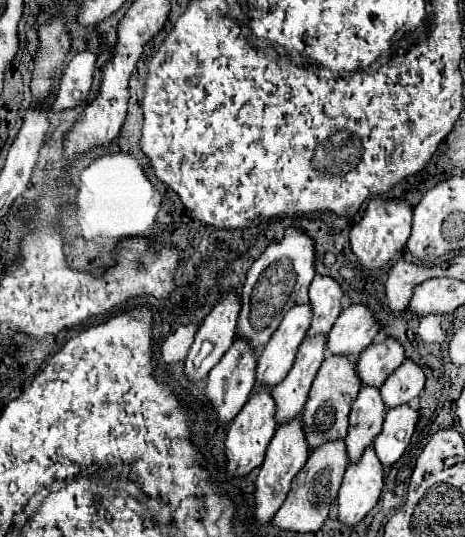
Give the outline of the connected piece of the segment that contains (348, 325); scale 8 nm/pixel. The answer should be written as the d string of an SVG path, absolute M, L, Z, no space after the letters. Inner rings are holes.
M353 303L341 311L333 329L329 331L327 353L357 357L379 333L381 325L375 313L361 303Z

